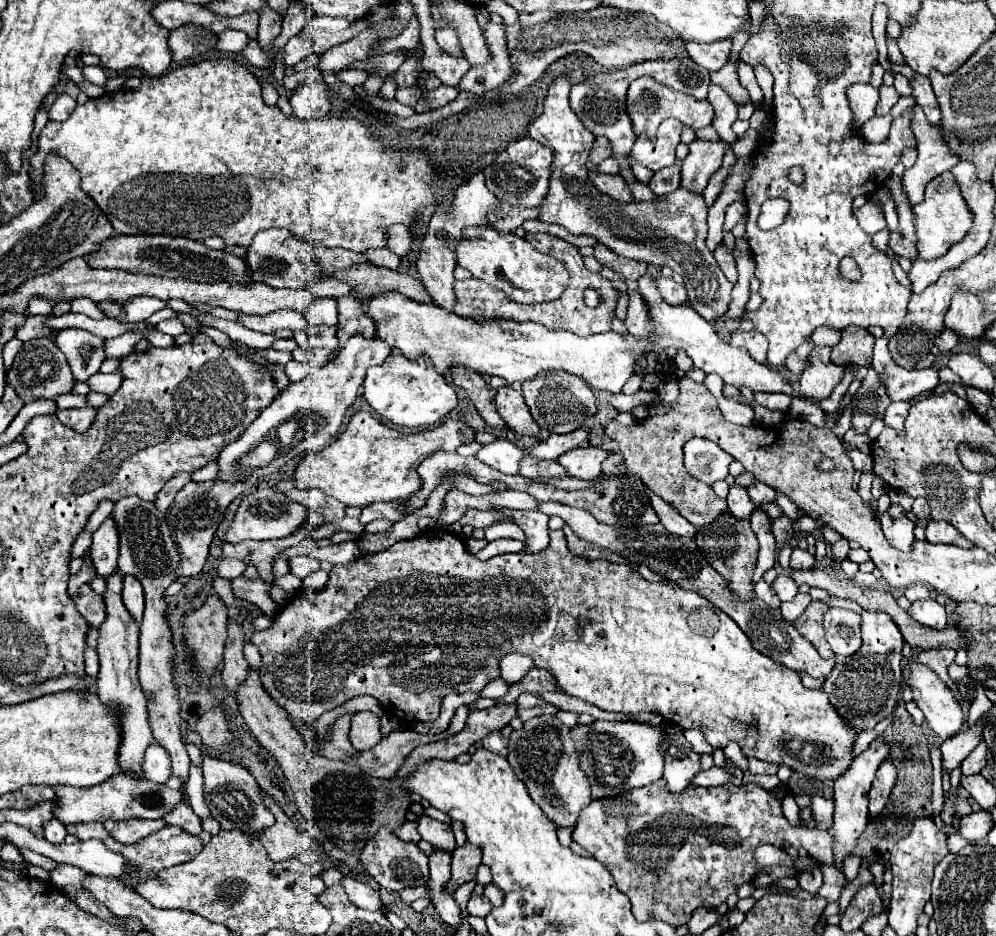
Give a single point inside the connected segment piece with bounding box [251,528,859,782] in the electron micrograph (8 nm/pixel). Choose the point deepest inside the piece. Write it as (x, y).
(422, 619)

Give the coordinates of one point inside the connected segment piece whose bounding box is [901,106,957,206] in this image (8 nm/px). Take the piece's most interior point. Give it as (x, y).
(934, 157)

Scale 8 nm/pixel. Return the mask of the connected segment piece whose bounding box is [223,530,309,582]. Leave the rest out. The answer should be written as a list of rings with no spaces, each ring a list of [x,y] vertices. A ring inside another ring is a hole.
[[[299,530],[297,534],[289,536],[289,538],[281,538],[281,540],[249,540],[249,542],[241,542],[241,544],[229,544],[223,548],[223,556],[235,556],[237,560],[243,560],[245,564],[253,564],[259,572],[259,576],[265,582],[273,580],[273,558],[283,552],[289,546],[299,544],[303,538],[307,538],[309,532],[307,530]]]

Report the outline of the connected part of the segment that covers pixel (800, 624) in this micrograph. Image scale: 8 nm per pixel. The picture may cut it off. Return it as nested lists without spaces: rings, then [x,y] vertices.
[[[811,600],[811,604],[805,608],[805,612],[793,622],[793,626],[797,628],[797,632],[807,638],[815,648],[817,652],[823,656],[823,658],[831,658],[833,656],[833,650],[831,646],[827,644],[827,640],[823,638],[823,626],[821,626],[821,618],[827,610],[827,604],[819,602],[819,600]]]

